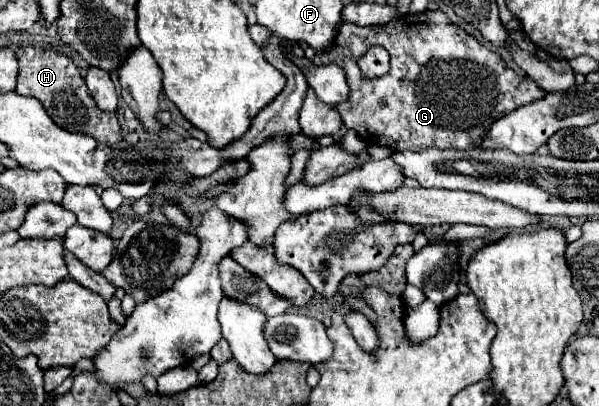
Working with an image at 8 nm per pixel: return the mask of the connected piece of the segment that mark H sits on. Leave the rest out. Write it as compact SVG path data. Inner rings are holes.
M28 46L28 48L18 48L16 58L20 62L16 94L38 98L46 108L46 112L50 114L50 118L60 128L80 132L80 134L92 134L98 142L108 142L108 144L116 144L122 140L116 112L102 112L100 108L96 108L94 98L86 90L84 78L80 76L78 68L68 56L58 54L54 50Z

